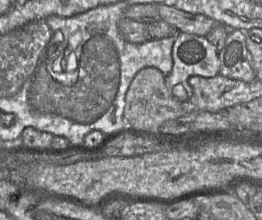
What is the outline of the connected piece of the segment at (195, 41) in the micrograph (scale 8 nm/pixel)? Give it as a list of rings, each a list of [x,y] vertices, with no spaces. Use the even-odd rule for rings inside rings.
[[[176,32],[172,59],[173,67],[165,83],[171,94],[183,103],[189,103],[193,95],[188,82],[191,76],[210,78],[220,71],[218,50],[205,36]]]

